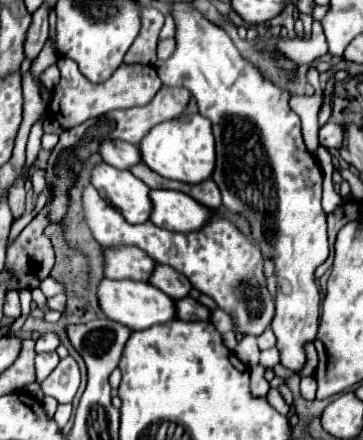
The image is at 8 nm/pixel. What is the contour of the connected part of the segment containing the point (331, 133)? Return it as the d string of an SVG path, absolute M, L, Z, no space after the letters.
M326 123L320 129L320 143L328 149L340 147L342 145L342 137L344 137L344 125L336 125L336 123Z

